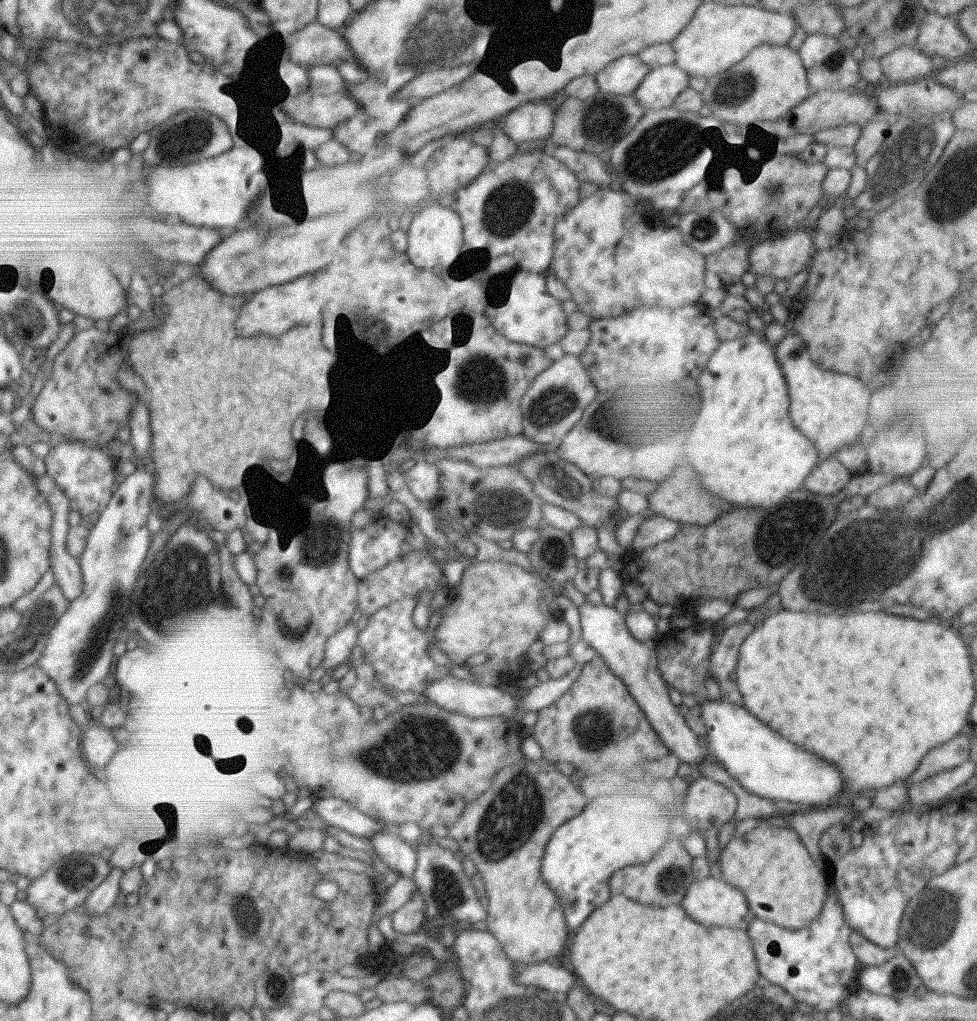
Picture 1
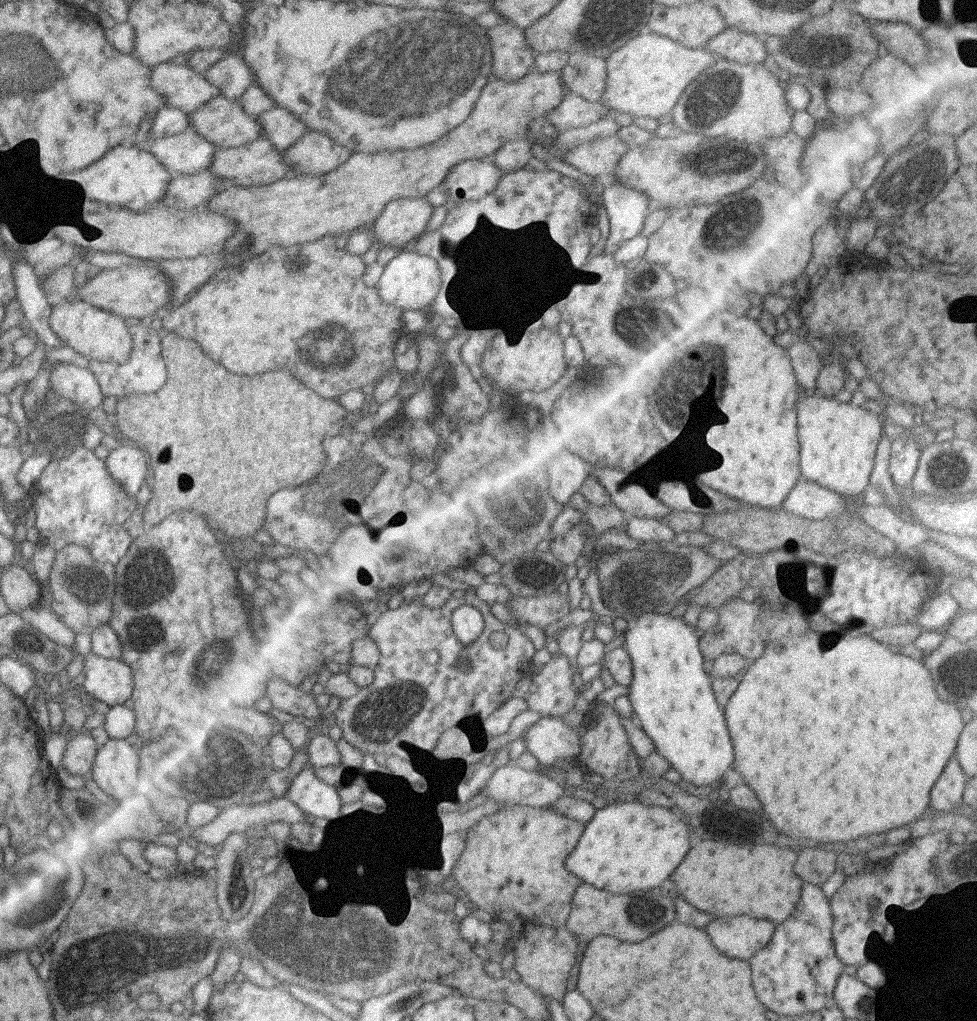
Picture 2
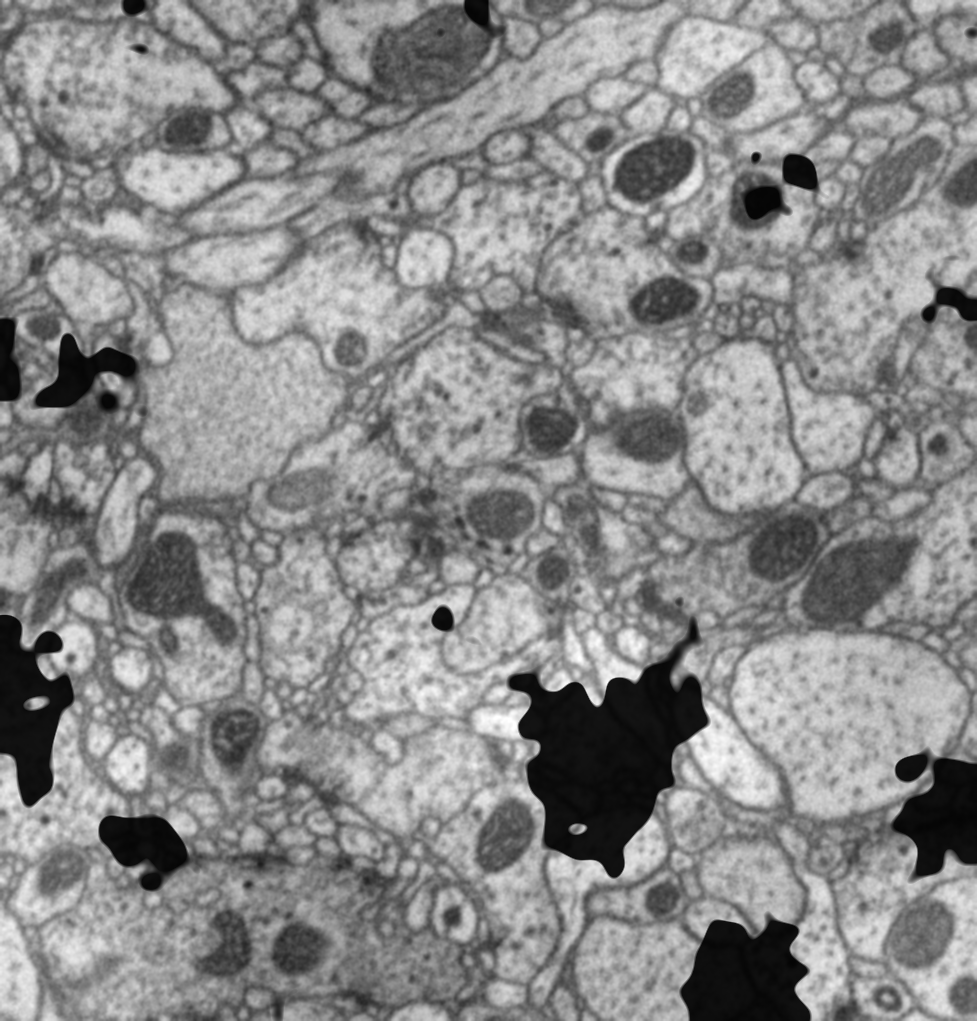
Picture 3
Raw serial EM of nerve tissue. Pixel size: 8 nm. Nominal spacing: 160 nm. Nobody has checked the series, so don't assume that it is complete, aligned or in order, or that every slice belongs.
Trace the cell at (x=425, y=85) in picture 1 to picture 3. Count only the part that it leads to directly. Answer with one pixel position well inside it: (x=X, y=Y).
(x=381, y=115)

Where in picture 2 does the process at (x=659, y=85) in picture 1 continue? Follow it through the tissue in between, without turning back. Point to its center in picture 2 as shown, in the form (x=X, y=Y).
(x=599, y=158)

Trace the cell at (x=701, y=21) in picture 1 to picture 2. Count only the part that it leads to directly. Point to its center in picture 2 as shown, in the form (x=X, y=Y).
(x=645, y=79)

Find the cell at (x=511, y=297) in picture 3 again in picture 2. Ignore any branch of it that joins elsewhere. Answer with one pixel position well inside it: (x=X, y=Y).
(x=533, y=361)

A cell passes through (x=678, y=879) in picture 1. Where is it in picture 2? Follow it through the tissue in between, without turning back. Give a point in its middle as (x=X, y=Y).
(x=631, y=917)

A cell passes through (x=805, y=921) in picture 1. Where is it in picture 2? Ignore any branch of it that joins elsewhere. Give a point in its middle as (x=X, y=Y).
(x=721, y=880)

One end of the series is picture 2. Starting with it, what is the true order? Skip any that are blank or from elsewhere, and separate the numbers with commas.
2, 3, 1

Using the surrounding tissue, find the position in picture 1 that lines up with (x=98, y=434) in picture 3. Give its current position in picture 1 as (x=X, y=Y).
(x=95, y=444)

